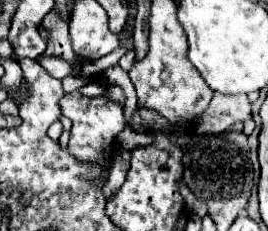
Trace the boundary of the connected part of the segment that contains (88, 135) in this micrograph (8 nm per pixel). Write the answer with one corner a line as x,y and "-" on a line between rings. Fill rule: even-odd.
74,91
74,93
66,93
62,97
62,113
68,119
72,119
68,151
78,161
92,161
92,163
100,163
100,165
108,167
110,151
116,141
116,135
126,127
122,107
114,101
108,101
104,95
102,97
84,97
78,91

